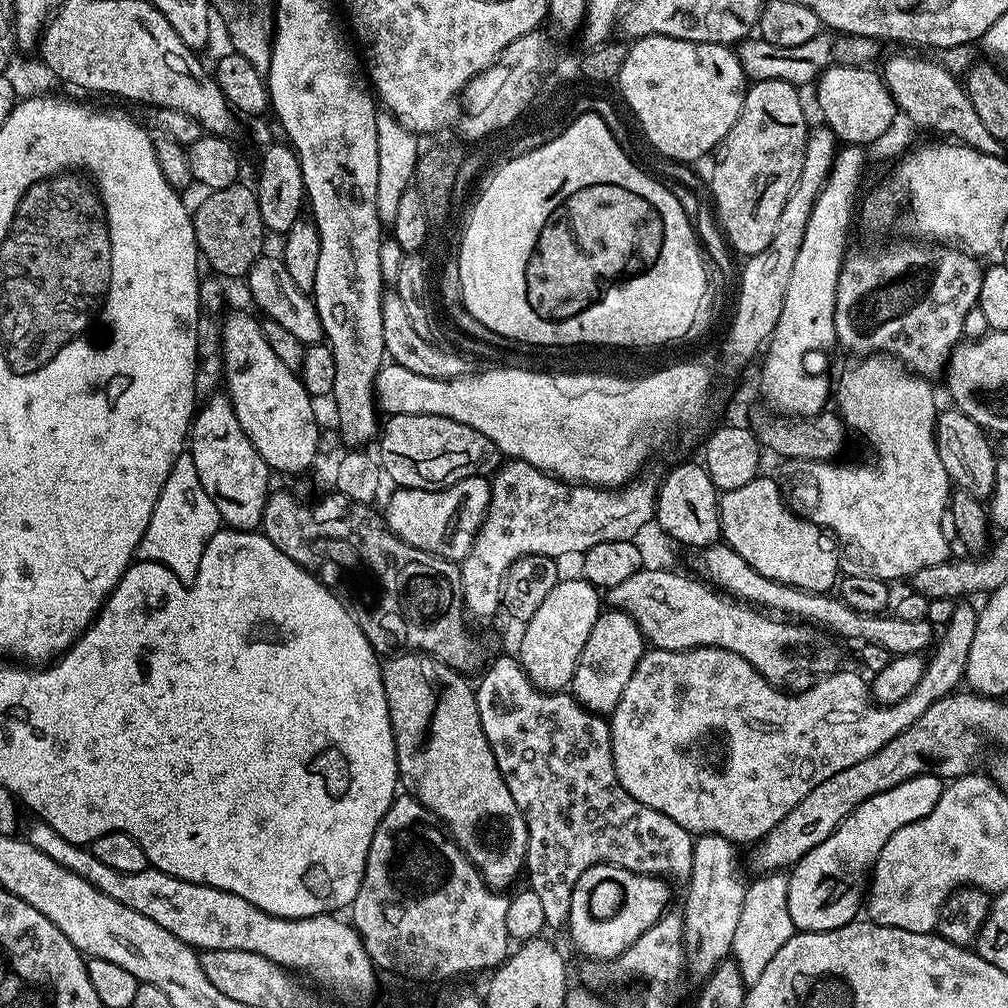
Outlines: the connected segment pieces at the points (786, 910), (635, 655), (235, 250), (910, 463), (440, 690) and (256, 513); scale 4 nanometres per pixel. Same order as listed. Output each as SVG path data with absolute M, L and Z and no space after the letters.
M777 870L755 877L756 881L749 883L744 889L744 901L742 902L742 915L738 918L738 927L734 929L734 942L732 943L731 955L740 965L740 975L744 977L745 985L758 982L762 970L770 963L770 958L790 942L790 938L797 933L794 922L790 918L790 906L788 905L788 877L783 871Z
M623 610L601 611L594 622L594 630L590 630L590 638L586 638L586 646L582 646L578 666L572 675L572 696L590 712L611 713L622 698L622 690L626 690L626 682L630 682L630 674L634 674L645 651L646 639L632 615Z
M237 182L208 194L202 204L193 211L195 240L201 257L218 276L230 278L245 277L250 266L265 251L264 240L268 231L262 222L261 207L258 206L256 191L251 185Z
M871 353L859 360L861 361L841 374L838 386L836 388L835 385L834 388L834 404L837 404L837 413L845 425L864 436L865 442L880 457L873 468L826 462L818 470L822 496L816 512L816 524L821 528L830 528L828 530L838 537L843 567L880 566L880 579L894 582L896 578L907 579L918 570L932 568L949 559L946 515L952 483L937 450L935 430L938 407L936 408L936 396L931 386L933 383L913 374L895 356L887 353Z
M400 650L389 656L380 673L394 734L399 783L444 821L452 839L489 886L507 889L507 884L525 871L527 822L503 781L483 732L473 685L468 685L457 669L427 652Z
M212 394L197 407L190 429L190 451L206 494L218 506L221 521L232 530L256 530L263 525L264 507L270 499L270 469L247 437L227 394Z

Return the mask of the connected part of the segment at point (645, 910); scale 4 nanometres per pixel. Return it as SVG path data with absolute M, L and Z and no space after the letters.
M600 863L586 869L574 886L566 925L577 950L598 962L621 956L669 907L668 888L660 880L659 875L632 872L619 864Z

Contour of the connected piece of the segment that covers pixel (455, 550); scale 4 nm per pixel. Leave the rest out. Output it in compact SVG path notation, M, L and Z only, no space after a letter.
M483 475L467 476L457 484L445 484L442 488L402 488L397 487L396 493L388 500L388 505L382 508L382 515L390 529L399 540L406 541L410 546L420 548L438 556L444 556L453 562L463 561L476 537L481 522L490 502L491 483Z

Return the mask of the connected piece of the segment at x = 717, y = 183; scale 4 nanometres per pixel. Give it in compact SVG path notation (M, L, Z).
M755 81L755 83L745 91L742 110L738 114L738 122L734 122L734 126L730 126L726 138L715 149L714 157L716 156L716 161L712 164L713 201L711 200L711 203L714 205L715 219L718 221L719 229L723 233L724 239L727 241L728 248L736 254L737 252L741 252L741 257L747 258L753 256L762 250L766 250L766 246L770 246L770 241L774 238L774 229L778 227L778 217L782 215L782 206L786 206L786 198L790 198L790 194L798 182L798 176L802 174L802 160L806 154L806 138L810 131L810 123L808 124L808 116L804 113L804 104L800 101L800 92L801 89L797 87L797 85L786 81Z

